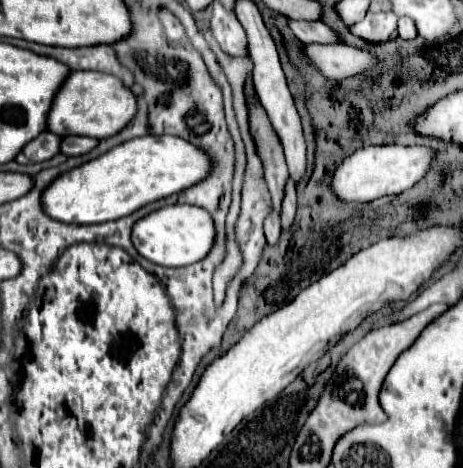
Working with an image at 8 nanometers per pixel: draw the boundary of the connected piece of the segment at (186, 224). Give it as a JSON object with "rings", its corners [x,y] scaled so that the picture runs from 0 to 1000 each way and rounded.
{"rings":[[[391,434],[348,442],[313,459],[287,481],[287,498],[283,498],[283,515],[292,532],[317,558],[352,571],[400,571],[434,558],[451,541],[460,524],[460,506],[464,506],[464,485],[456,459],[434,442],[391,438]]]}

